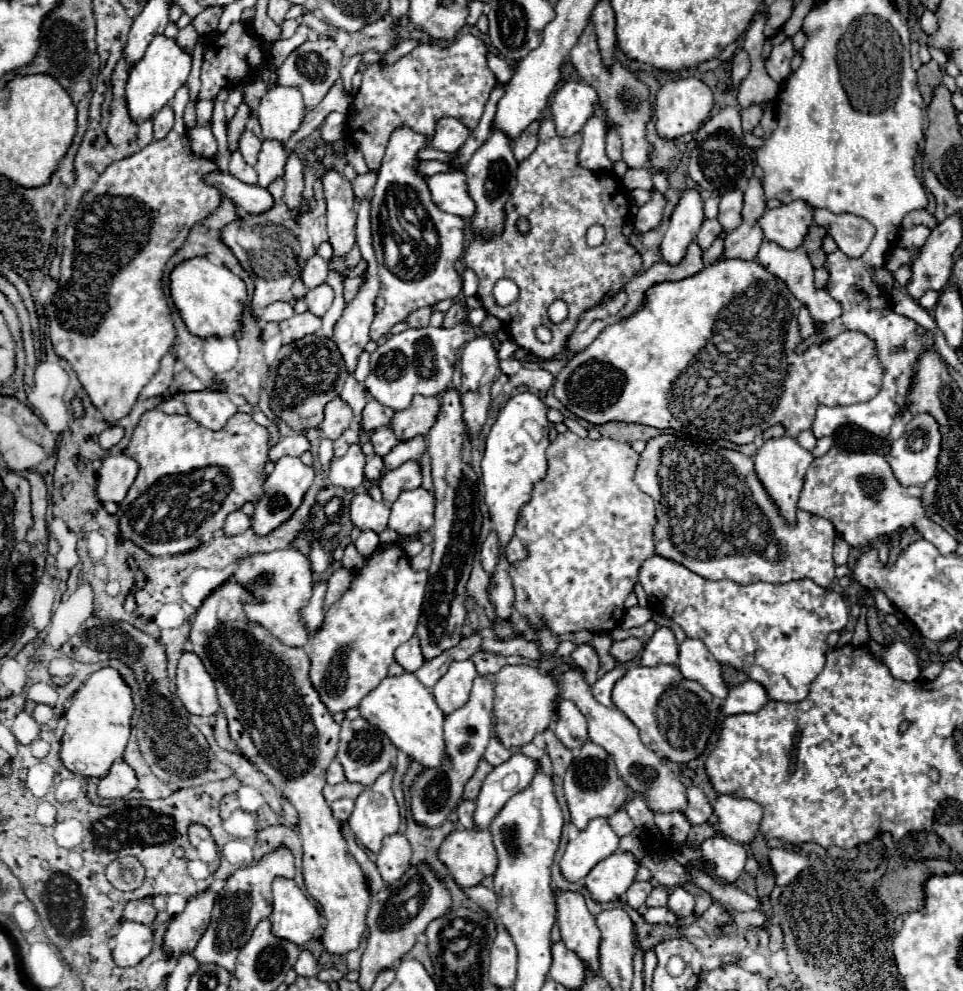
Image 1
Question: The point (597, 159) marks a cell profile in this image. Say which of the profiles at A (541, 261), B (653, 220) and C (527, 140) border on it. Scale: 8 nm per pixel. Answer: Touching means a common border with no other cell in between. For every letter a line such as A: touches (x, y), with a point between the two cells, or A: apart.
A: touches (584, 167)
B: apart
C: apart

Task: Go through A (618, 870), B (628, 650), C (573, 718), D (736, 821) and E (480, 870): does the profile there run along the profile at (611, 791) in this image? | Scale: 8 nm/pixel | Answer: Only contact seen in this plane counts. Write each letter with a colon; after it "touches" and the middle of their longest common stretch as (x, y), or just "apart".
A: apart
B: apart
C: touches (582, 745)
D: apart
E: apart

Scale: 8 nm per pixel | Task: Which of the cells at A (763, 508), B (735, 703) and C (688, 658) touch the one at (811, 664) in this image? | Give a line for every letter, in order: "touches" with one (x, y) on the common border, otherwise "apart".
A: touches (740, 582)
B: touches (762, 686)
C: touches (707, 649)

